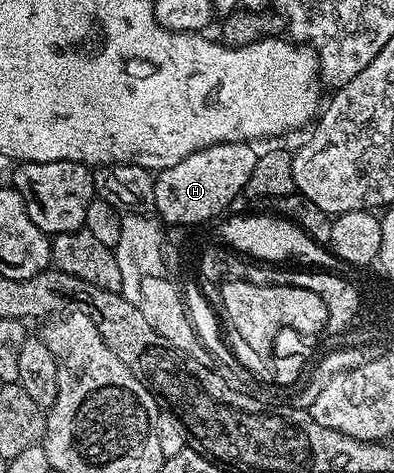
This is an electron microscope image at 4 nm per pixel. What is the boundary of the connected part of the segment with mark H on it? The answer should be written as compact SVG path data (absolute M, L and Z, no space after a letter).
M219 142L215 146L204 146L203 149L193 152L189 156L185 156L185 160L181 160L169 168L158 171L157 177L155 178L156 206L154 213L158 215L164 223L168 224L168 222L176 222L179 226L191 226L194 222L207 222L210 218L215 217L215 219L218 219L220 217L218 214L221 213L222 210L225 209L226 206L238 196L238 194L242 195L244 191L246 191L249 176L253 176L253 164L257 164L257 160L259 159L259 154L255 149L256 147L254 145L245 142Z

